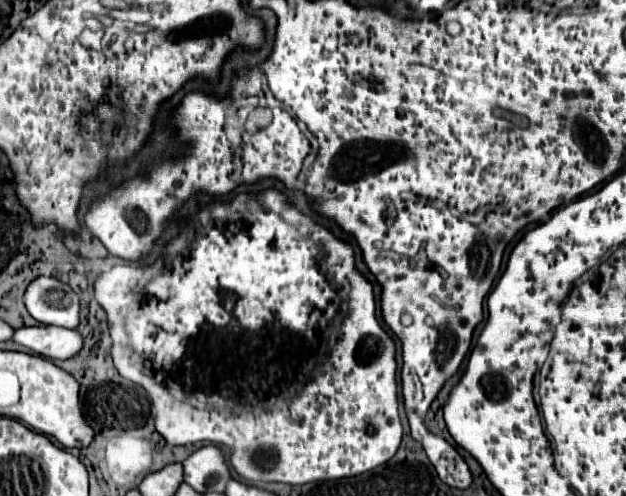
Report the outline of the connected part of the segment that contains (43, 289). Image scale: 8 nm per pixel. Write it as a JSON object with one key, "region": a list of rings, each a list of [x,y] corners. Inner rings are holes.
{"region":[[[37,277],[27,287],[25,305],[39,323],[67,329],[77,329],[79,325],[79,295],[59,279]]]}

